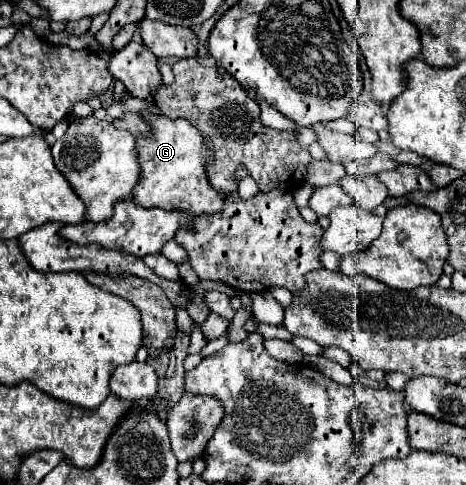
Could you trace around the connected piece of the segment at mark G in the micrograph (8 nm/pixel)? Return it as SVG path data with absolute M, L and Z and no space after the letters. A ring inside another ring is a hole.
M141 111L139 115L143 115L143 121L149 123L151 131L135 139L141 177L131 199L141 207L181 209L191 215L219 213L225 195L209 185L211 181L205 173L205 163L211 161L213 153L203 145L201 133L187 119L169 119L151 111Z

